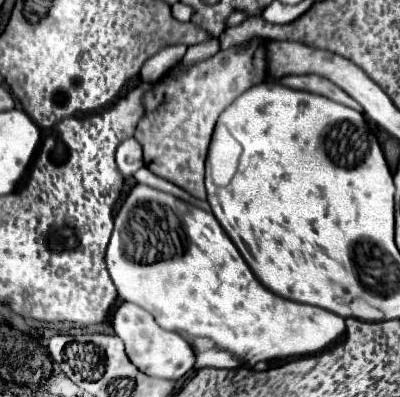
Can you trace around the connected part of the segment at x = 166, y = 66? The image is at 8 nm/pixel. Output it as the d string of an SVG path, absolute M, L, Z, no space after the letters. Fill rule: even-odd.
M173 45L161 49L157 55L153 55L143 67L141 67L141 79L143 81L159 81L175 63L179 63L185 55L185 45Z

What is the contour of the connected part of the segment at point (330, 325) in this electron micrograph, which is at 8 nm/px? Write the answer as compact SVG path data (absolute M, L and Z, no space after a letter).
M135 185L127 195L115 217L115 229L107 247L109 275L119 291L119 297L131 301L153 315L153 319L167 331L181 335L209 337L219 349L201 351L197 355L197 369L237 369L255 367L259 361L287 359L299 355L313 355L337 341L345 333L345 319L325 311L321 307L295 303L283 299L269 289L261 287L245 259L219 227L213 213L193 207L173 195L151 189L147 185Z

